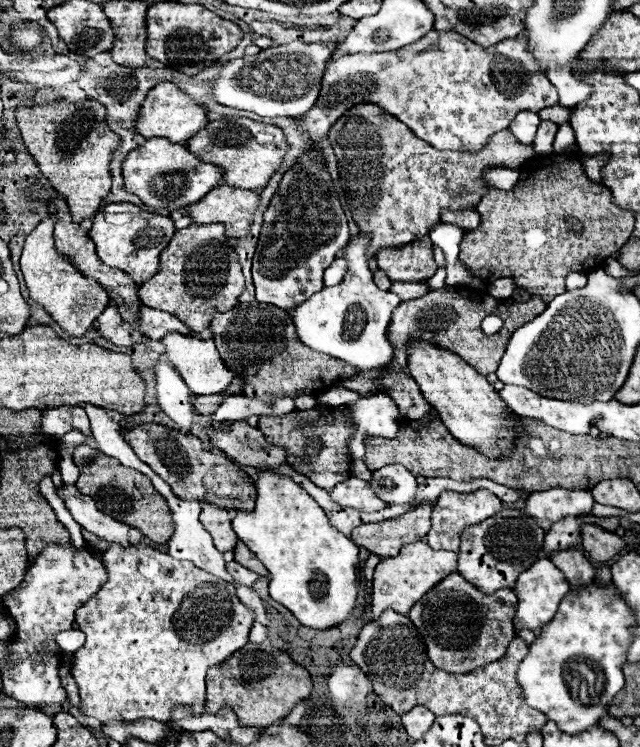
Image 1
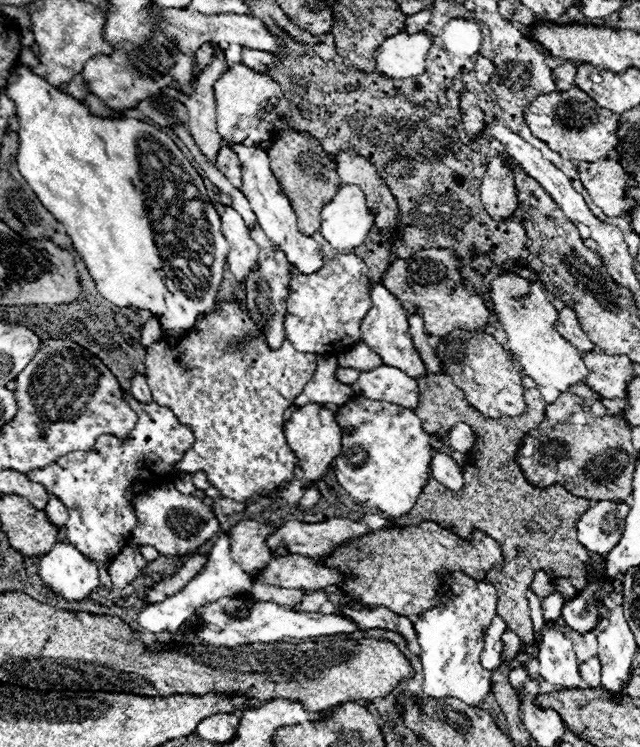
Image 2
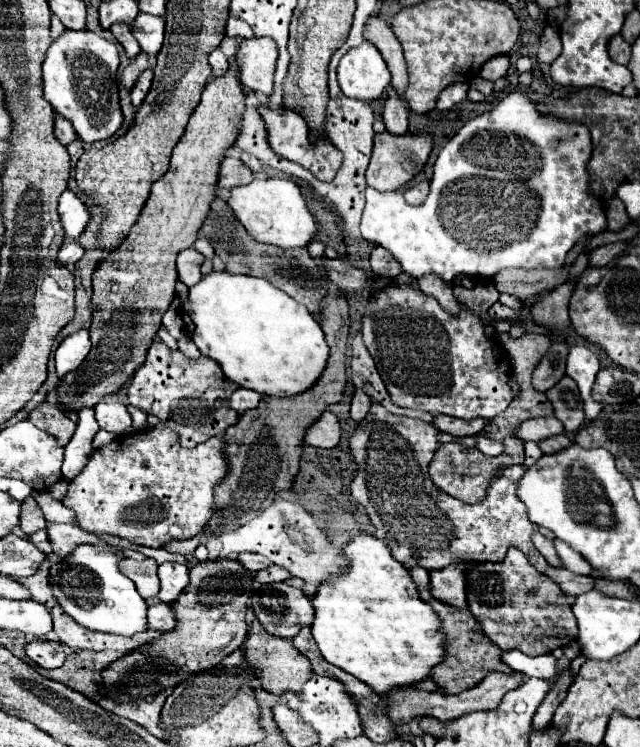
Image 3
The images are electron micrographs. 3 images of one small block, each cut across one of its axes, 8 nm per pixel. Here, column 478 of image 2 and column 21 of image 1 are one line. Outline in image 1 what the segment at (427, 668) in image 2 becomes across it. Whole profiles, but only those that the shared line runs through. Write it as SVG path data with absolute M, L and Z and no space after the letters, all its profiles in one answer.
M50 544L44 548L34 564L28 568L24 580L6 596L2 596L2 606L16 620L16 640L12 650L18 654L18 664L12 670L2 672L2 692L26 706L30 704L62 704L66 702L66 690L60 684L58 666L60 652L54 644L54 636L62 630L70 630L74 622L74 612L86 604L98 588L106 582L106 570L98 558L88 550L76 552L72 544L68 548Z

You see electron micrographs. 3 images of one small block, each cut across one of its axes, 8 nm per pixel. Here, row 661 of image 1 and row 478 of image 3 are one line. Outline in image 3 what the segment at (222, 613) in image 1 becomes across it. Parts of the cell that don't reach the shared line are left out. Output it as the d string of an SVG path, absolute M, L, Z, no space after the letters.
M154 426L138 430L136 434L122 436L106 448L94 450L84 470L70 480L64 506L76 512L76 520L86 532L106 532L126 538L138 546L162 548L172 540L188 540L198 536L216 510L214 486L228 474L228 462L224 454L224 438L214 436L194 448L182 448L178 434L168 426Z

